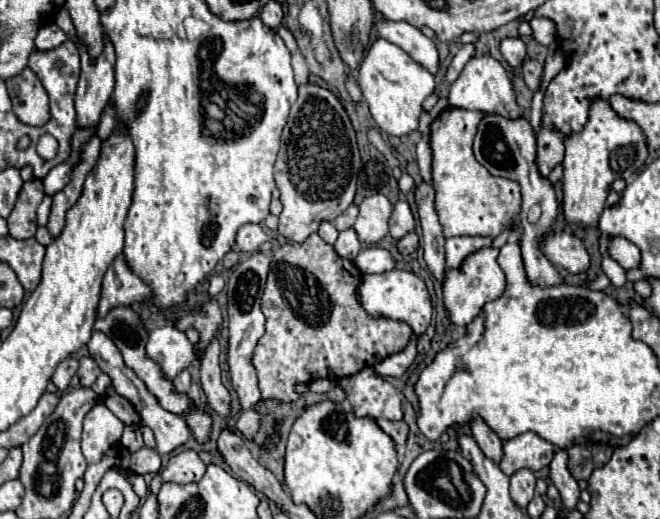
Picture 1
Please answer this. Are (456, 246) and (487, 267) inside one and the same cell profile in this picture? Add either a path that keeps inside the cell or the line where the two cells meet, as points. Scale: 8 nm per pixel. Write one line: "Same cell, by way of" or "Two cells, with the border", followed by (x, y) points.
Two cells, with the border (447, 269), (459, 269), (466, 257), (476, 253), (476, 251), (480, 251), (480, 249), (492, 246)

